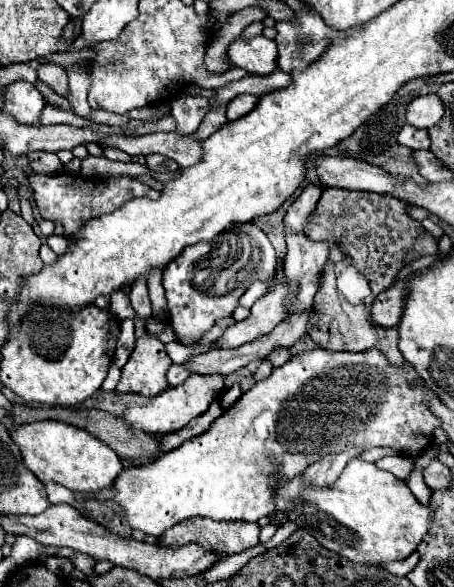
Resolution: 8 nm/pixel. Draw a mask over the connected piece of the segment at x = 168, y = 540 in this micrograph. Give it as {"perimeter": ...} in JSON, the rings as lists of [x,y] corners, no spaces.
{"perimeter":[[[191,517],[189,521],[177,523],[173,529],[165,531],[159,537],[159,547],[171,547],[177,549],[187,543],[197,543],[205,545],[205,549],[213,549],[215,553],[221,553],[221,557],[241,553],[245,549],[251,549],[253,545],[259,543],[259,525],[257,523],[245,523],[245,521],[213,521],[209,517]]]}

